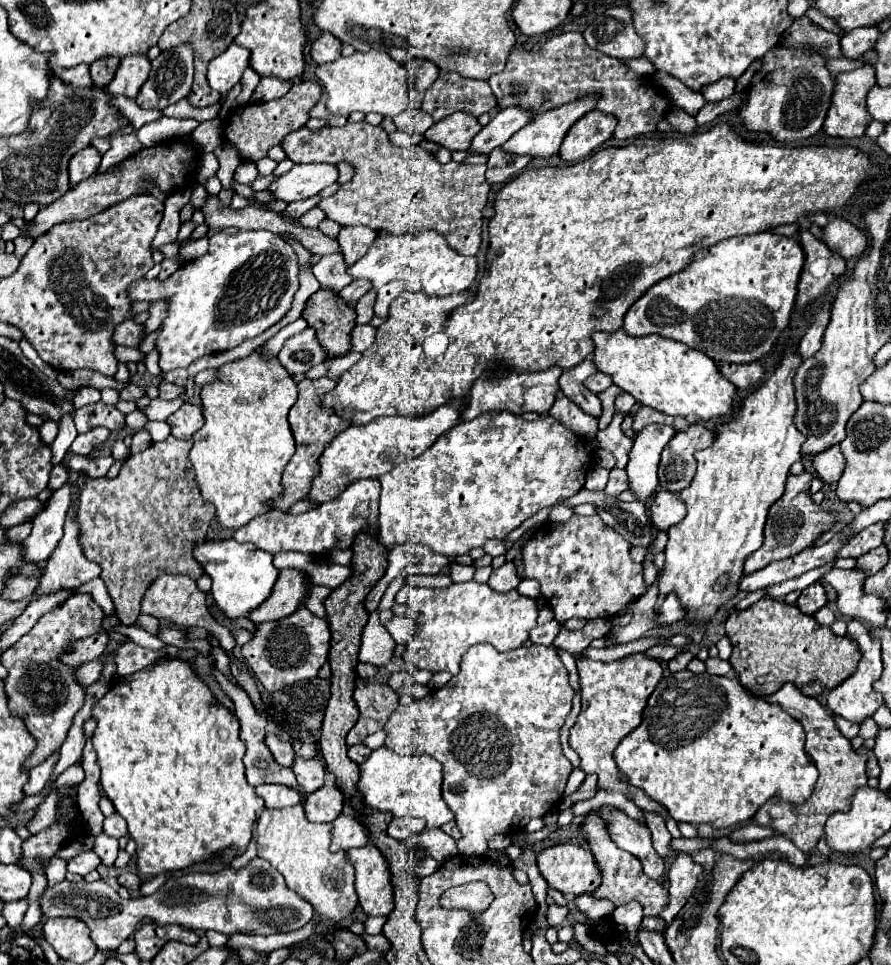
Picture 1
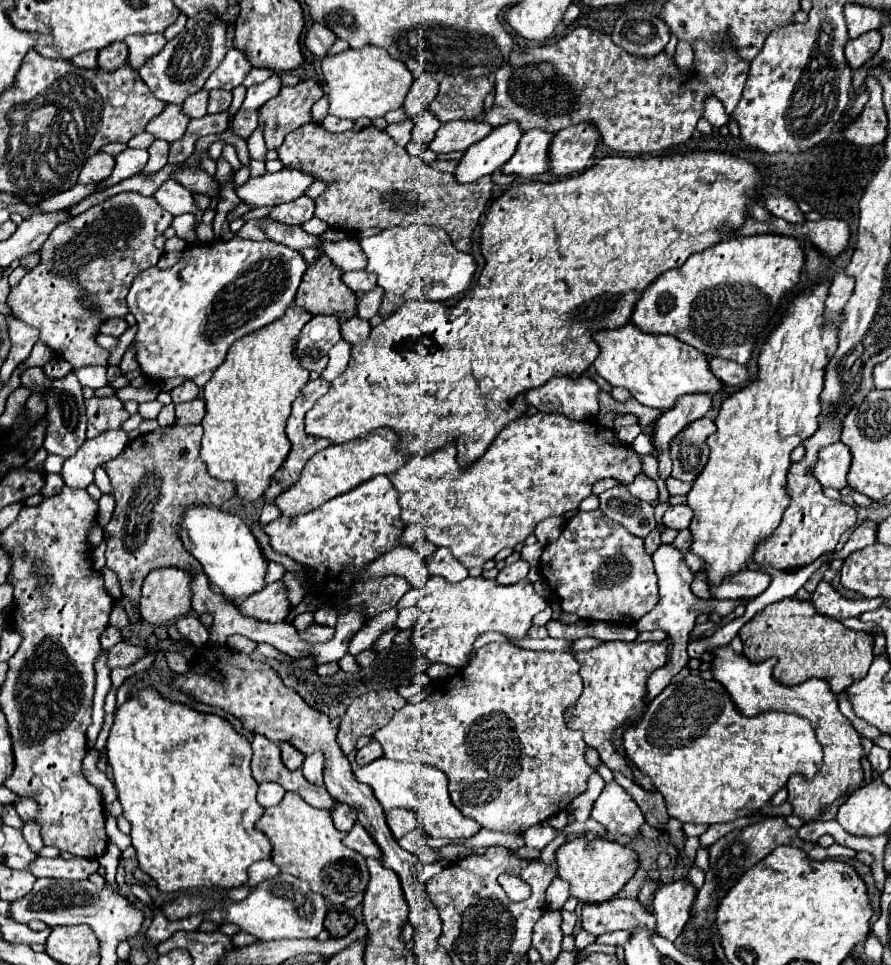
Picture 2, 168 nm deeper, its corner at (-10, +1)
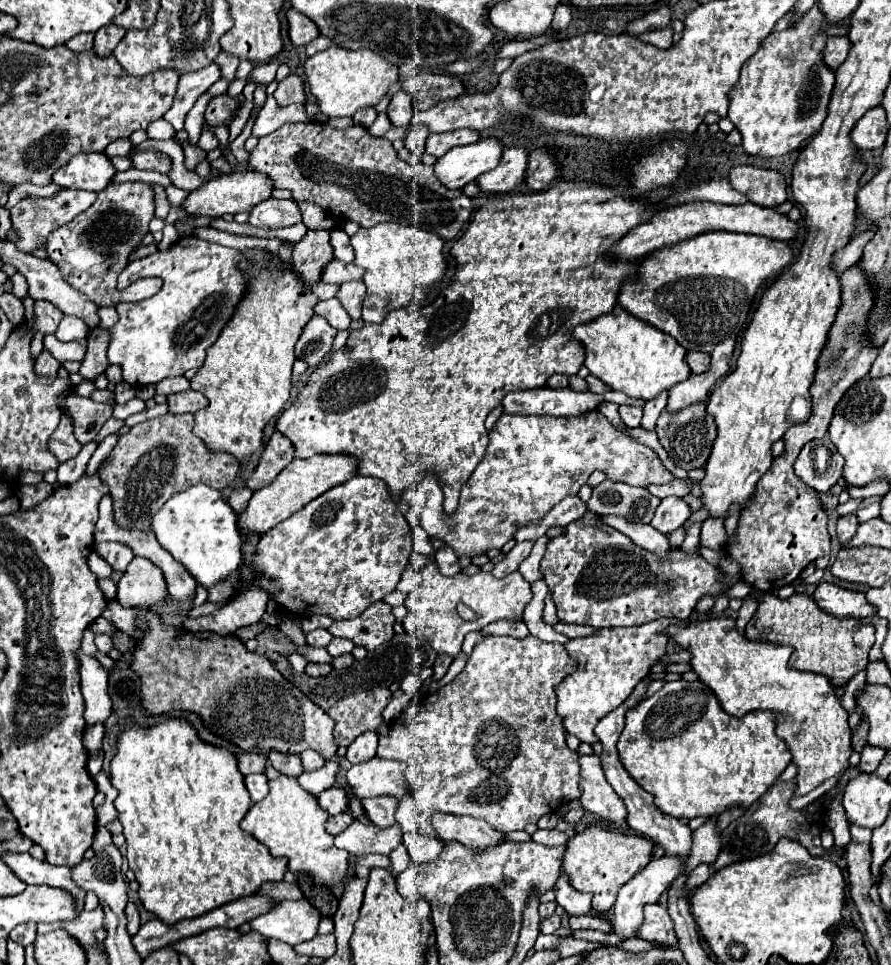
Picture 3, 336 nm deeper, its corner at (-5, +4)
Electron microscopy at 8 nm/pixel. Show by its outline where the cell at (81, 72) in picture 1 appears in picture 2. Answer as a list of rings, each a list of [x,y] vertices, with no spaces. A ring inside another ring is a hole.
[[[90,50],[90,52],[82,52],[78,56],[72,58],[72,64],[78,66],[78,68],[88,68],[88,70],[96,70],[98,64],[96,64],[96,52]]]

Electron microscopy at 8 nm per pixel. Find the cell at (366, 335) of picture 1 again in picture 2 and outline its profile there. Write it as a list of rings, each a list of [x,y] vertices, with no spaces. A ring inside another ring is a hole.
[[[354,316],[352,320],[342,322],[340,330],[342,330],[342,338],[344,340],[348,340],[350,344],[358,344],[358,342],[362,342],[362,340],[366,340],[370,336],[372,326],[370,326],[370,322]]]

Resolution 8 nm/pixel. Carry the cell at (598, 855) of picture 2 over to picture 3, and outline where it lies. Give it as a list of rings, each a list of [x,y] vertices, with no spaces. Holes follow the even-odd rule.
[[[599,825],[587,827],[569,839],[563,857],[563,871],[571,875],[571,885],[581,893],[593,893],[593,913],[605,913],[613,907],[617,891],[625,881],[639,873],[653,859],[653,841],[639,835],[607,831]]]

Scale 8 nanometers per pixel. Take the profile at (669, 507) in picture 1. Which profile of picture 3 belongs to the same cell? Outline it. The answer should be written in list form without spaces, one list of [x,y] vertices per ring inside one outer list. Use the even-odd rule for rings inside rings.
[[[667,497],[655,511],[651,525],[661,533],[671,533],[685,525],[691,517],[691,507],[681,497]]]

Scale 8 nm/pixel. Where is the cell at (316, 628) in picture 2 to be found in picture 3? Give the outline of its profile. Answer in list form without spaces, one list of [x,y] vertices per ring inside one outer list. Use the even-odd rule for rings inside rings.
[[[315,629],[315,631],[307,633],[307,645],[311,645],[311,647],[327,647],[331,639],[333,639],[333,635],[327,629]]]

